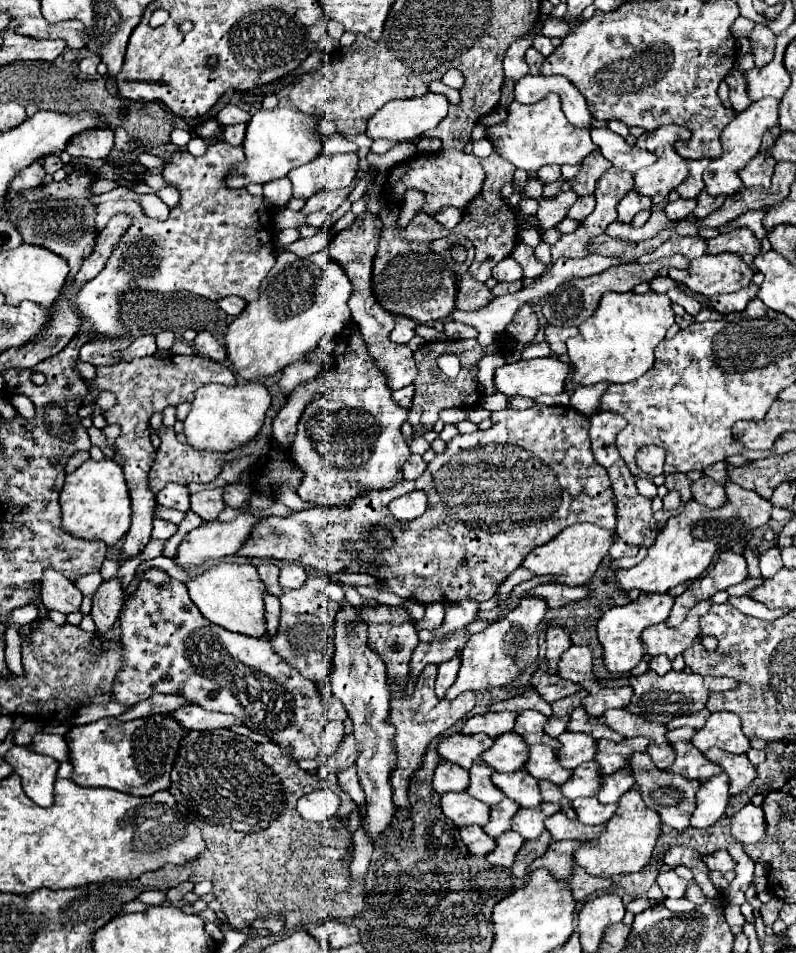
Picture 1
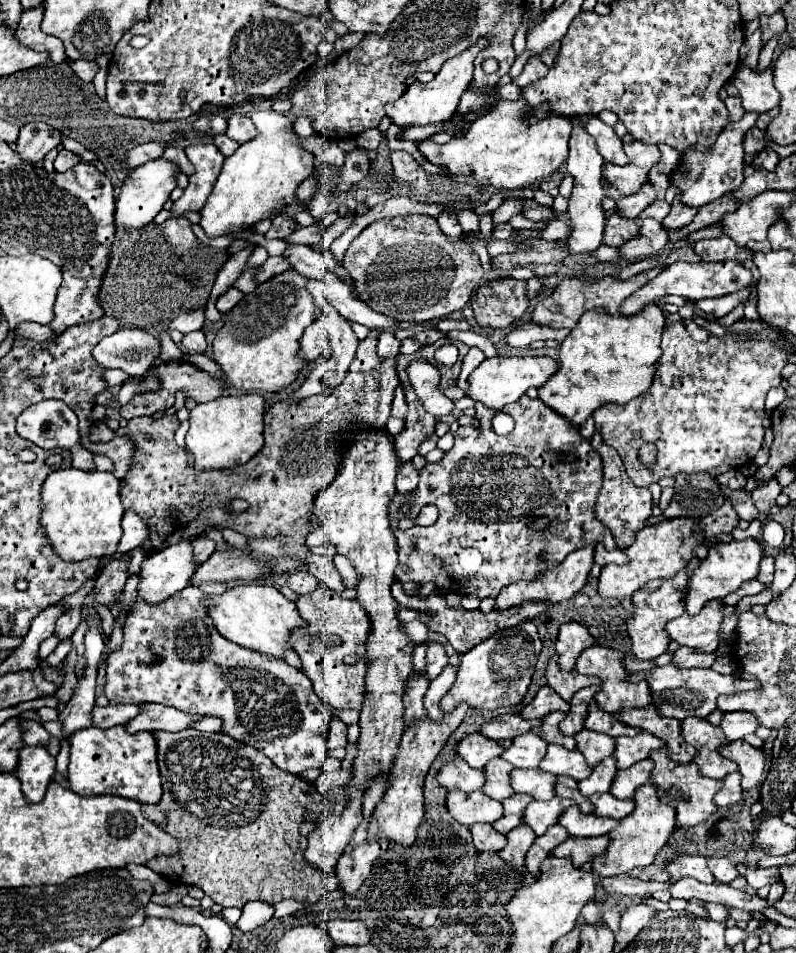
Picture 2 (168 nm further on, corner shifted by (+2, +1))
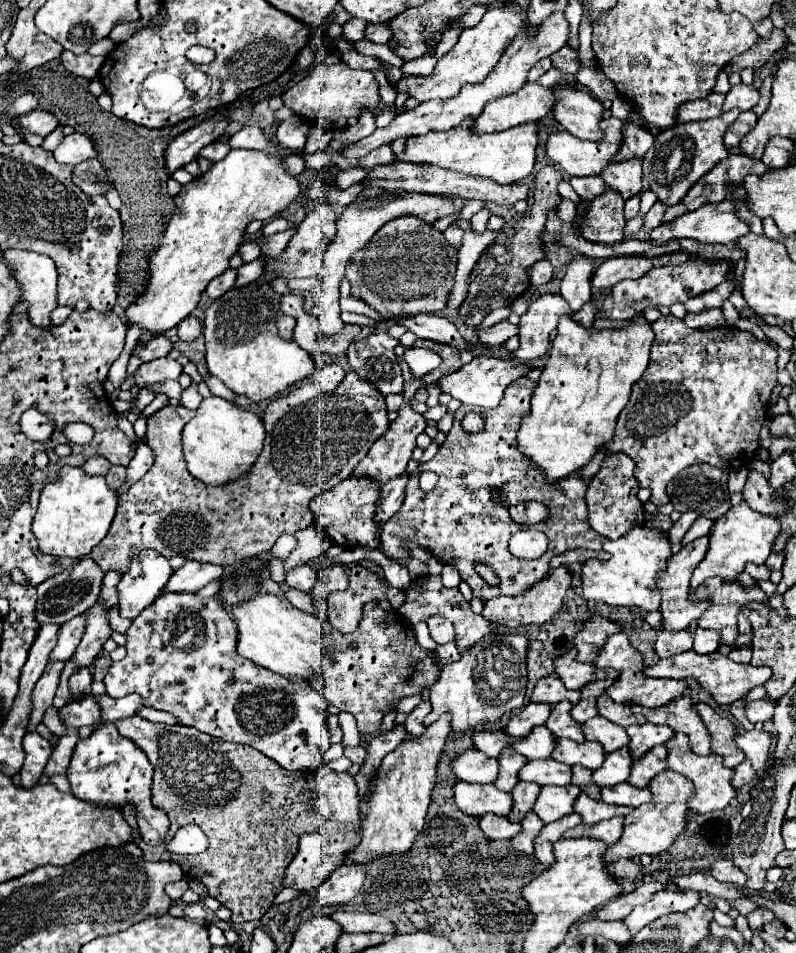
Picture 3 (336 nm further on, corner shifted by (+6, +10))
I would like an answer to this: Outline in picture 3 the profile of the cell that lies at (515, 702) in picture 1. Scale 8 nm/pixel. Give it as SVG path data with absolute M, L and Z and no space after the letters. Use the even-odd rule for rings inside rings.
M547 676L547 678L541 678L533 690L533 696L531 700L533 702L547 702L547 704L559 704L561 700L569 700L573 704L577 704L581 698L581 692L577 690L569 690L565 688L565 684L557 678L557 676Z

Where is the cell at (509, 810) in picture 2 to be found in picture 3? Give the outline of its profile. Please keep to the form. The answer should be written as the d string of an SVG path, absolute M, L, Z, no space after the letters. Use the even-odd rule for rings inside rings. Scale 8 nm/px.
M519 782L515 788L513 788L513 810L511 814L507 816L511 822L521 822L525 818L527 812L533 810L533 804L537 800L537 794L539 794L541 786L539 784L533 784L533 782Z

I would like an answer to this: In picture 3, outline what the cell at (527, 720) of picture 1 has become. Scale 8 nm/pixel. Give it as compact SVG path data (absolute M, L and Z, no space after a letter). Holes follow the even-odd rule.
M563 700L559 704L553 706L551 710L551 716L547 720L547 728L559 736L559 738L569 738L569 740L575 740L575 742L585 742L585 736L583 736L583 730L581 730L581 724L575 722L571 718L571 708L573 704Z

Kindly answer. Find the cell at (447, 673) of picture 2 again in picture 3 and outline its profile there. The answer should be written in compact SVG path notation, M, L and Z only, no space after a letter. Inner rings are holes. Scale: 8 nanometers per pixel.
M425 700L425 702L421 702L421 704L407 716L407 720L405 720L403 726L405 726L409 738L417 738L417 736L421 736L421 734L425 732L423 718L425 718L429 712L431 712L431 702Z

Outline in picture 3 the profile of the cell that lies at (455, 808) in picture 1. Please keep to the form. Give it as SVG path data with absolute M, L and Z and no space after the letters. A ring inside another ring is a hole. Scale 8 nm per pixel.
M455 784L455 802L469 816L499 814L507 816L513 808L513 796L495 788L495 784Z

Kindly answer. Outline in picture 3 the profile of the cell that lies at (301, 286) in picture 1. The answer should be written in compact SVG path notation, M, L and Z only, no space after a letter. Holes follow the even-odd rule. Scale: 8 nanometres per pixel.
M249 284L233 288L217 298L205 312L205 346L207 368L237 396L247 396L255 402L281 394L287 386L313 374L311 356L295 342L279 338L275 328L275 310L281 294L273 292L271 284Z

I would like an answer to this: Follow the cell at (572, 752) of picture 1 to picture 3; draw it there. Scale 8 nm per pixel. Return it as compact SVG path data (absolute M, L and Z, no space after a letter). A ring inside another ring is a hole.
M601 716L585 722L583 734L587 740L601 742L605 752L613 752L613 750L619 750L629 744L629 736L625 734L625 728L617 726L615 722L609 722L607 718L601 718Z

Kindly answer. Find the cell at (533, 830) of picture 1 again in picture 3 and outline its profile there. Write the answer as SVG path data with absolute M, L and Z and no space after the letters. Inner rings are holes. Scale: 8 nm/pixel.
M569 784L569 786L543 786L541 794L535 802L535 812L541 816L545 824L555 822L563 816L569 816L573 812L573 802L581 794L581 788Z

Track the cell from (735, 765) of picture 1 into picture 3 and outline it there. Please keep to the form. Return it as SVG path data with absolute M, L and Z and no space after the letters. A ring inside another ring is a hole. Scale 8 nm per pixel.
M749 730L745 734L739 734L735 738L737 746L745 752L747 760L753 764L753 768L757 772L761 772L767 764L767 756L769 756L769 748L771 748L771 732L765 730Z

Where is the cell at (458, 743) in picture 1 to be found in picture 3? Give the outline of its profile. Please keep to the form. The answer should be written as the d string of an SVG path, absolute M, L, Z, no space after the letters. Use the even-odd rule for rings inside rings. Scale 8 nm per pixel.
M475 732L473 744L477 750L485 752L489 758L499 758L501 750L517 742L517 738L505 734L505 732Z

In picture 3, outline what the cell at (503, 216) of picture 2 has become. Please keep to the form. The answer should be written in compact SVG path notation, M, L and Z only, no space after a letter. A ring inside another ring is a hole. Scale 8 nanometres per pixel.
M487 208L479 210L477 214L473 214L473 216L471 216L471 220L469 220L469 228L471 228L475 234L485 232L485 226L487 226L489 216L491 216L491 214L489 214L489 210L487 210Z

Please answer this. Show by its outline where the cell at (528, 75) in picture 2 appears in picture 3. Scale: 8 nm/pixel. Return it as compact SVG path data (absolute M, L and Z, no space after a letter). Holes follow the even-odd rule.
M549 58L539 60L539 62L531 68L531 72L529 72L529 80L537 80L537 78L541 78L549 68L551 68L551 60L549 60Z

